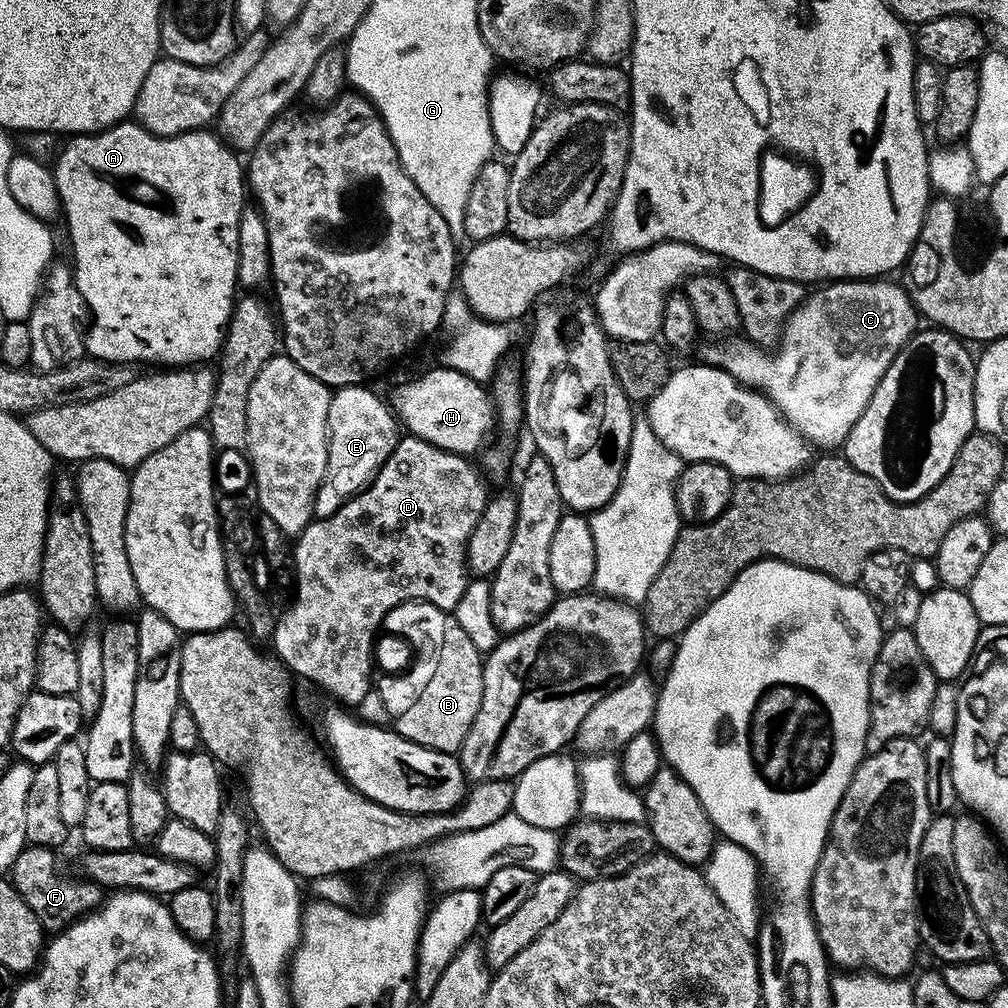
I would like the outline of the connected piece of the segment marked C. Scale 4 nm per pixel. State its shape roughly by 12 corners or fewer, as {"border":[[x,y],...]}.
{"border":[[888,278],[820,286],[773,352],[736,334],[703,363],[843,445],[917,331]]}

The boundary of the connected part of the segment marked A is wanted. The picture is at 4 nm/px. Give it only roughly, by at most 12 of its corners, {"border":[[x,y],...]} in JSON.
{"border":[[76,134],[51,169],[93,360],[219,357],[242,160]]}

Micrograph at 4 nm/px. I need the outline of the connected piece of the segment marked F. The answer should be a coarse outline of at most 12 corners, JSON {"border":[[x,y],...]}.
{"border":[[25,846],[10,882],[55,934],[101,907],[105,889]]}

